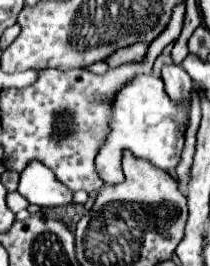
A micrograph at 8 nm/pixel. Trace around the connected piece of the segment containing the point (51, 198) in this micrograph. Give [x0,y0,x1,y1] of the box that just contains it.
[18,162,74,208]

